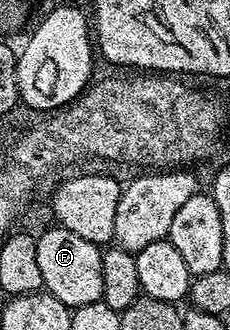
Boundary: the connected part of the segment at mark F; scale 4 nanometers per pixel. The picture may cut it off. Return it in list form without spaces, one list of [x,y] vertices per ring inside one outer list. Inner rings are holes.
[[[51,225],[42,236],[38,235],[36,240],[36,263],[40,265],[42,286],[47,295],[56,297],[56,301],[71,309],[102,302],[104,265],[103,248],[99,244],[84,241],[84,237],[72,233],[72,229],[57,225]]]

